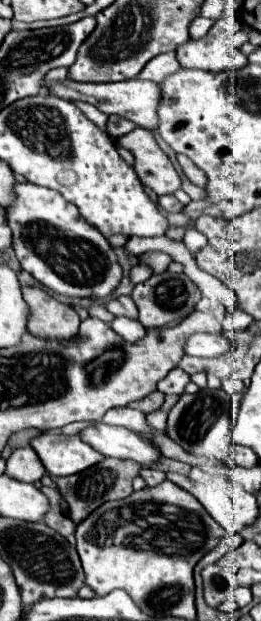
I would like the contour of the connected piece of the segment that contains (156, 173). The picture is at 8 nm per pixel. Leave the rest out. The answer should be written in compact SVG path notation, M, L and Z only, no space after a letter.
M135 128L117 138L117 144L129 150L135 158L135 172L139 180L157 196L173 194L181 188L181 178L175 172L169 156L159 148L155 134L145 128Z

